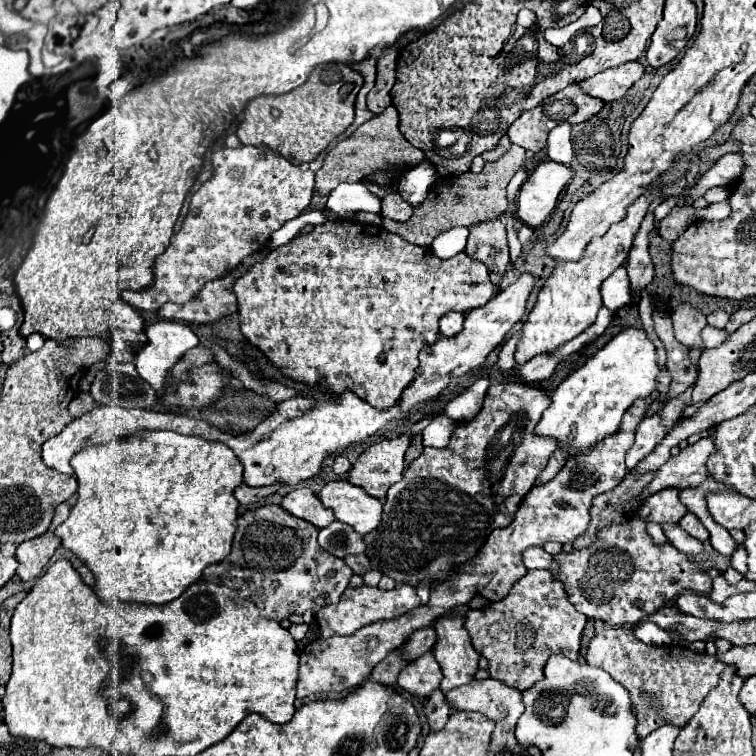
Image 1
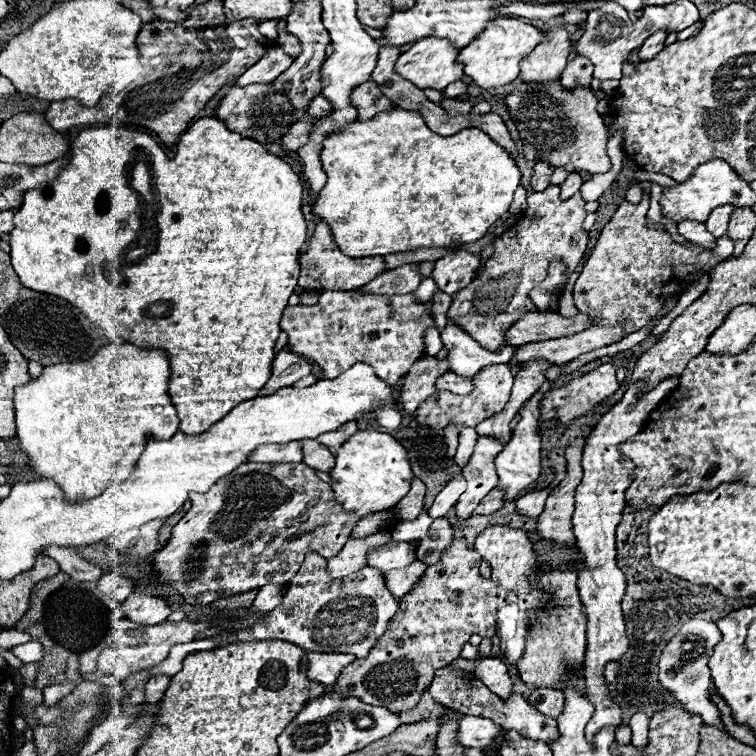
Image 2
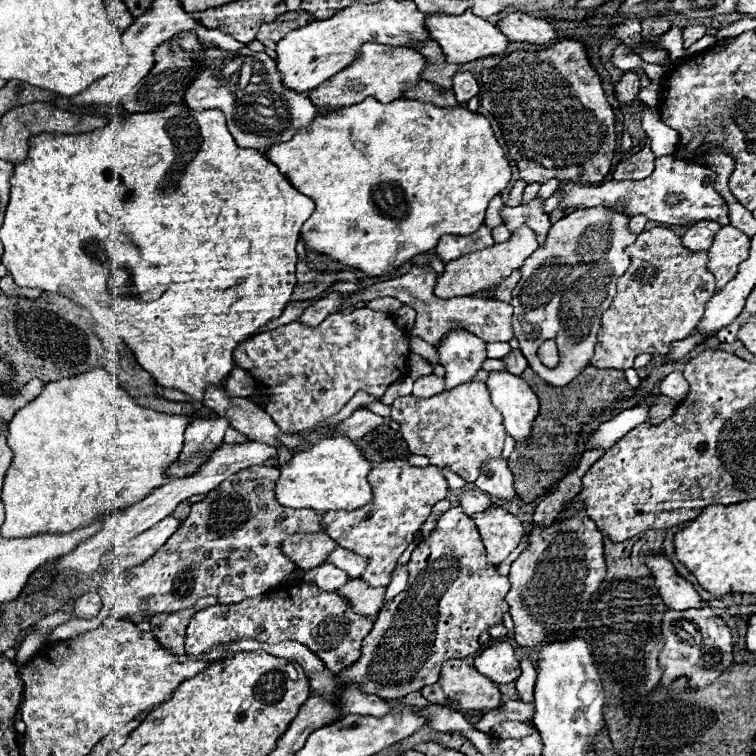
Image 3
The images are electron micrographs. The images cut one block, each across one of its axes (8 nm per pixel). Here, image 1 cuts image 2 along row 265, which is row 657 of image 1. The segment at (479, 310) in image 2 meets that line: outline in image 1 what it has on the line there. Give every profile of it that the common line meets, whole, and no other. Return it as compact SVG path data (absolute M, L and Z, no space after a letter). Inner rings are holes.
M528 570L526 576L514 582L506 598L482 610L470 610L464 628L470 632L476 652L488 660L490 678L526 690L544 676L544 662L548 662L552 654L578 660L586 620L588 618L568 602L564 584L556 580L550 570Z

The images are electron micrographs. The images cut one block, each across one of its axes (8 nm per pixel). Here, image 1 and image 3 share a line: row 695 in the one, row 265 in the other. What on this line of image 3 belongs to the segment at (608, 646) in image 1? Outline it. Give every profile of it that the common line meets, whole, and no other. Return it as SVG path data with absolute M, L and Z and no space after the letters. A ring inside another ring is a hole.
M652 228L638 234L636 242L626 248L630 254L630 266L628 270L618 278L616 296L610 304L610 308L602 316L602 328L598 332L598 342L592 356L592 366L596 368L614 368L614 370L626 370L632 368L632 362L638 354L648 352L652 356L664 356L668 352L668 344L674 340L686 338L690 332L694 332L696 324L700 322L700 316L704 314L706 302L716 292L716 278L708 272L708 254L692 252L682 246L682 236L668 228Z

